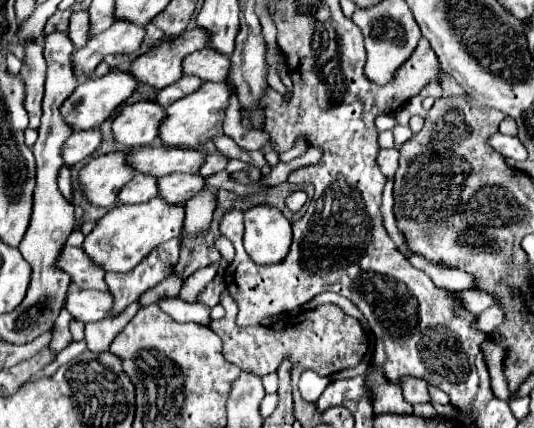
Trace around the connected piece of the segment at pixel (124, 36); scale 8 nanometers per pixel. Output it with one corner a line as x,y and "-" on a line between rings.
116,20
106,32
92,36
88,44
72,54
74,72
78,78
92,76
94,68
108,54
132,54
140,48
146,36
142,24
126,24
126,20

